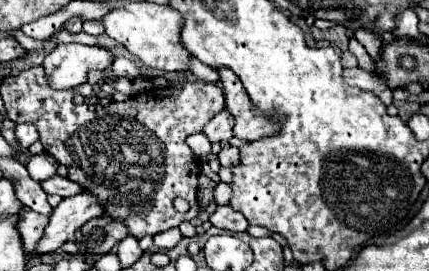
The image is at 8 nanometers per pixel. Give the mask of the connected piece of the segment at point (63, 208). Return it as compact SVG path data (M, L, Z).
M79 193L63 199L51 213L49 225L45 227L45 235L41 243L37 243L37 255L53 253L63 243L75 241L75 231L93 217L99 217L103 207L97 203L97 197L91 193Z

